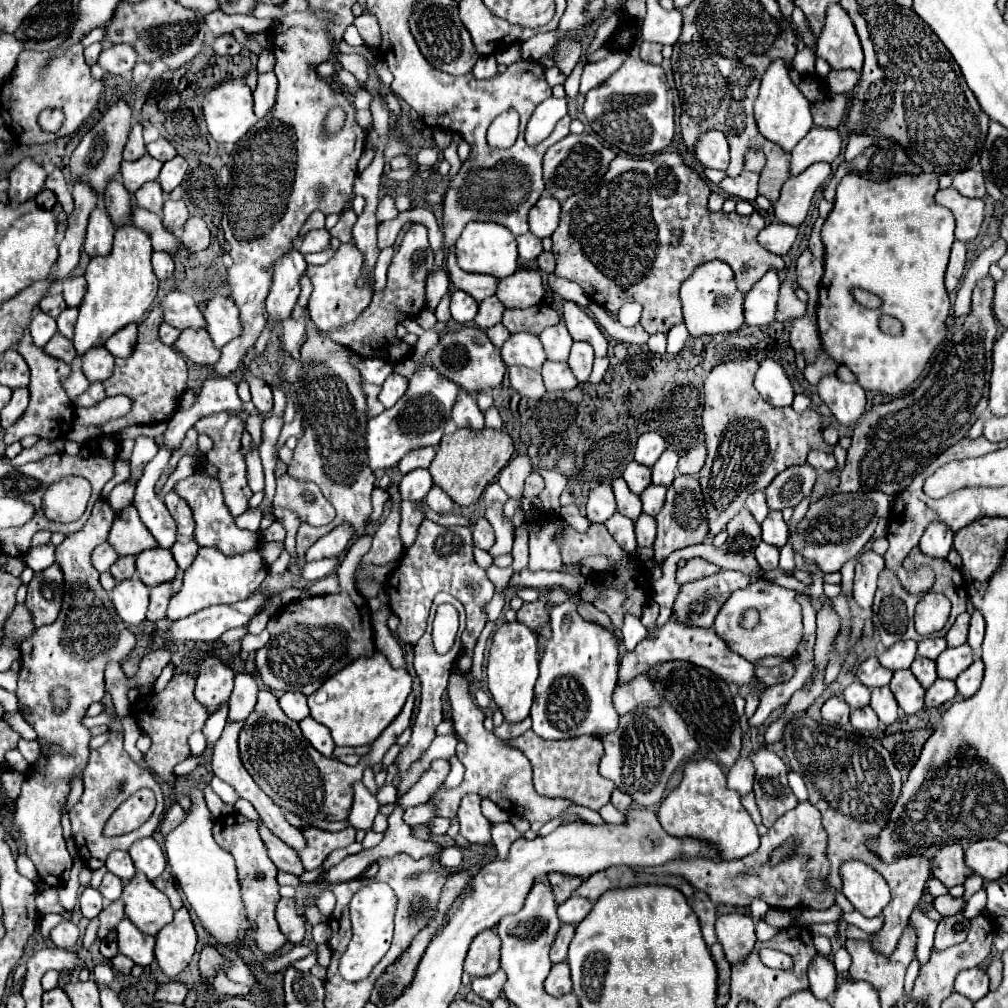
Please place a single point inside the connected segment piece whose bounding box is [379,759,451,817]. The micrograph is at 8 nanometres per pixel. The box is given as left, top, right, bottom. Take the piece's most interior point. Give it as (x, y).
(427, 785)

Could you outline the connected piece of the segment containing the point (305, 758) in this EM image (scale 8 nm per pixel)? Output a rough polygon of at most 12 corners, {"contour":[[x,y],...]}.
{"contour":[[259,691],[239,737],[257,785],[305,821],[343,821],[353,781],[409,727],[415,695],[355,767]]}

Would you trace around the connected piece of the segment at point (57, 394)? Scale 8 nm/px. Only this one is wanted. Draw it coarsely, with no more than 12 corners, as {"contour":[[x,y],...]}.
{"contour":[[31,343],[17,351],[31,369],[31,401],[5,431],[5,445],[27,435],[63,439],[73,405],[63,387],[71,367]]}

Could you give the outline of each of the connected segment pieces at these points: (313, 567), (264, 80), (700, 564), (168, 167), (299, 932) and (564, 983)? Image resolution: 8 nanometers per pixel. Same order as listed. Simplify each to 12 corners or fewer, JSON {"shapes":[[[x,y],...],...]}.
{"shapes":[[[339,557],[307,563],[303,577],[323,579],[335,571]],[[261,73],[253,93],[255,113],[263,119],[275,107],[275,73]],[[703,557],[687,561],[677,571],[677,583],[701,579],[721,571]],[[181,155],[163,163],[159,183],[171,193],[185,179]],[[279,899],[277,923],[287,941],[305,937],[295,899]],[[567,963],[553,965],[545,991],[553,997],[571,993]]]}

